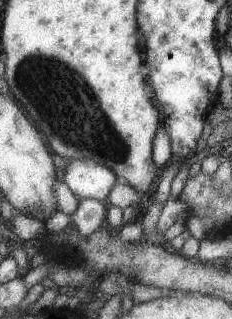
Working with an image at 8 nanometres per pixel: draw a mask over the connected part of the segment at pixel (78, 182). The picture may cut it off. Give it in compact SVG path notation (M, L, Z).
M73 159L66 168L64 182L79 199L97 199L106 202L119 176L107 165L89 159Z

